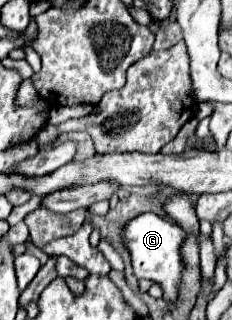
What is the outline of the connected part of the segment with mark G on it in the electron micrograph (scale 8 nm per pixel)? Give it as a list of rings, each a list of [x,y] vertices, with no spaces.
[[[141,214],[133,218],[123,232],[123,240],[131,252],[133,262],[133,274],[135,278],[147,278],[163,288],[163,298],[169,304],[177,302],[179,296],[179,284],[181,284],[181,272],[183,272],[183,256],[181,256],[181,244],[185,242],[185,230],[179,224],[169,222],[167,218],[161,218],[157,214]]]

